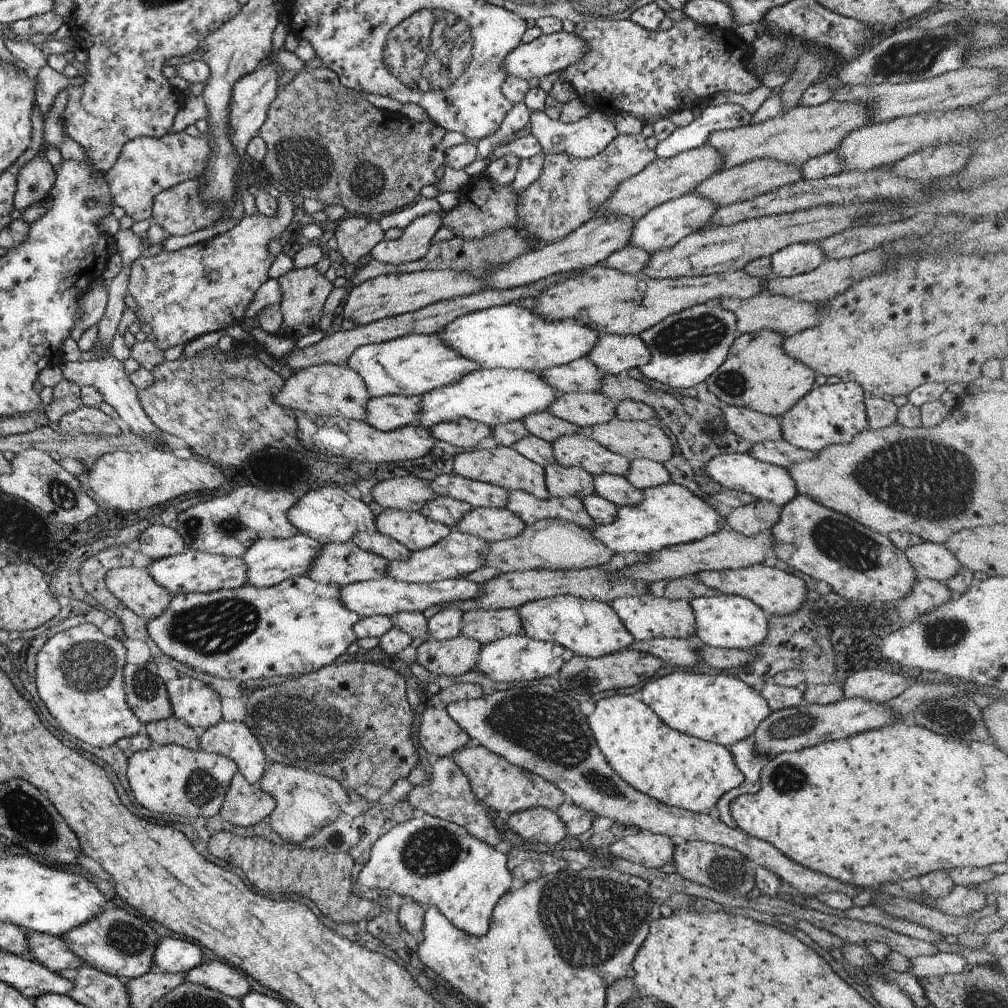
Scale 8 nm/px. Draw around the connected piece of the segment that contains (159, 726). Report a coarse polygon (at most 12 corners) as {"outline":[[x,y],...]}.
{"outline":[[174,715],[144,725],[155,746],[199,748],[200,731]]}

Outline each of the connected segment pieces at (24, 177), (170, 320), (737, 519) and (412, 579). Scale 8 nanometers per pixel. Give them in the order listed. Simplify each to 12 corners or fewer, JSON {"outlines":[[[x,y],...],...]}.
{"outlines":[[[45,155],[20,168],[14,209],[46,201],[56,173]],[[297,200],[138,257],[127,294],[160,350],[241,324]],[[758,499],[731,509],[726,525],[747,537],[772,528],[781,507]],[[452,529],[440,542],[391,561],[409,583],[465,577],[487,565],[490,545]]]}

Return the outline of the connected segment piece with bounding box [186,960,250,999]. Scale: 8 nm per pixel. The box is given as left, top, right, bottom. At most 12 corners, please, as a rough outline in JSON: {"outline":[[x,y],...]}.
{"outline":[[218,960],[196,966],[186,981],[241,999],[250,992],[238,970]]}

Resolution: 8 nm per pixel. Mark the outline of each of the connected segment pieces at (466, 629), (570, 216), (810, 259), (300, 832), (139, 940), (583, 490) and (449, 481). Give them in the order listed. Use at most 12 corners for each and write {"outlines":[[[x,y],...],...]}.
{"outlines":[[[517,608],[463,613],[461,634],[483,646],[524,634]],[[640,133],[587,159],[547,154],[517,198],[523,230],[561,241],[657,157]],[[818,243],[788,245],[771,256],[772,275],[809,273],[826,260]],[[272,763],[259,787],[272,830],[300,844],[334,822],[348,792],[329,776]],[[111,904],[60,938],[121,980],[154,970],[161,941]],[[557,462],[545,468],[550,497],[595,493],[594,476]],[[454,472],[436,477],[436,496],[467,502],[474,509],[504,509],[505,488]]]}

